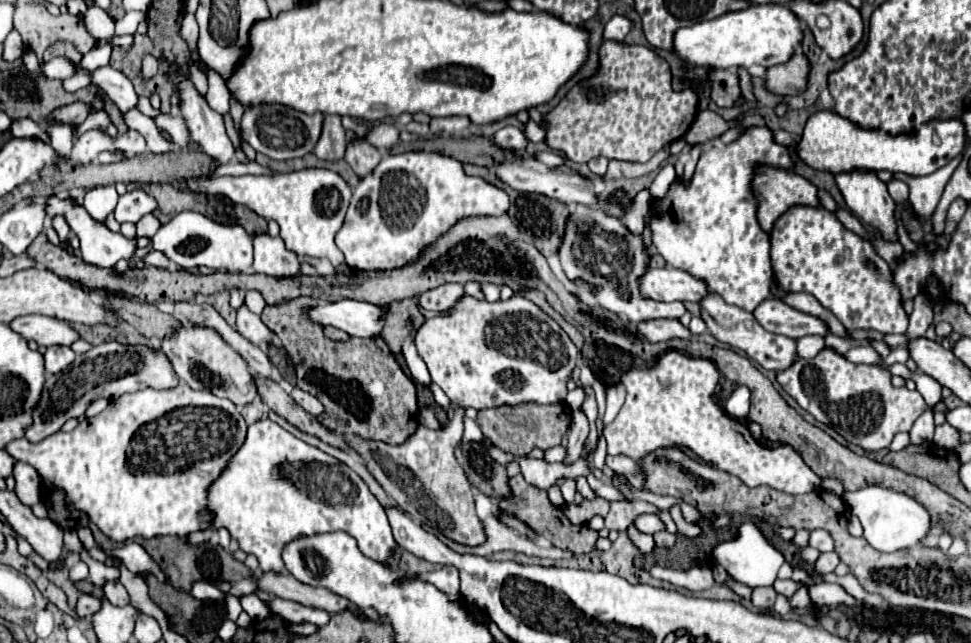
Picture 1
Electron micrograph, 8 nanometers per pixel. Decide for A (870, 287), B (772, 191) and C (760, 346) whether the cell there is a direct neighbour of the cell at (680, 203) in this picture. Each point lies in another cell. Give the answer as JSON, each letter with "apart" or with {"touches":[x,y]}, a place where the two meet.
{"A":{"touches":[770,258]},"B":{"touches":[754,197]},"C":{"touches":[728,302]}}

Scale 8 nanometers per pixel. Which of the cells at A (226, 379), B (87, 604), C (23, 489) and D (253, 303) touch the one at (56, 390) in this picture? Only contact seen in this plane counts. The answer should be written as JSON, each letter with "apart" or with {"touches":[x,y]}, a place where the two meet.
{"A":{"touches":[170,362]},"B":"apart","C":"apart","D":"apart"}

